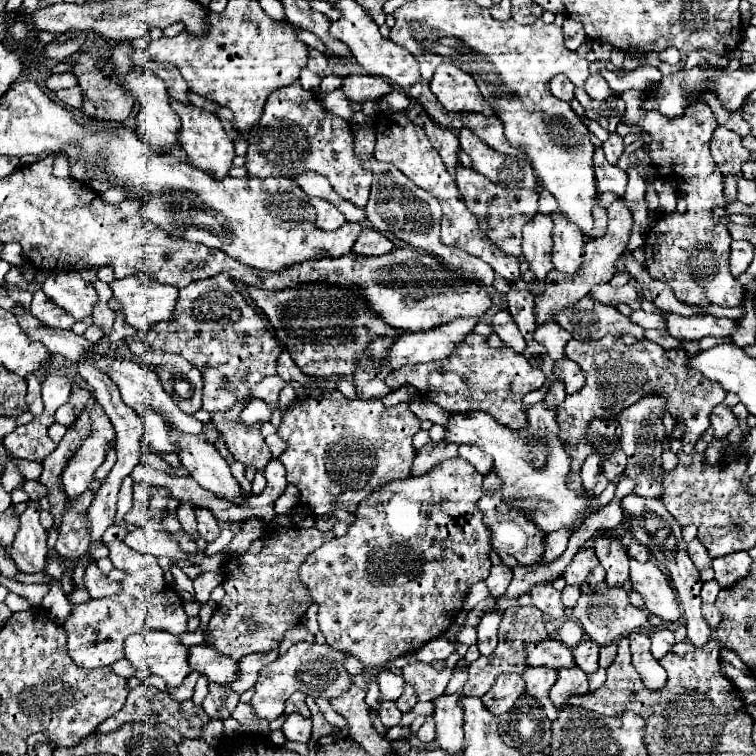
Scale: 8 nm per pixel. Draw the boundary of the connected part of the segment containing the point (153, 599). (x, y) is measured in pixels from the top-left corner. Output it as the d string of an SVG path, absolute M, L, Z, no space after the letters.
M107 543L109 559L113 567L125 569L129 575L121 581L123 591L111 599L91 599L89 603L73 605L73 613L65 623L67 645L71 659L79 667L107 667L123 659L123 641L139 631L167 631L171 635L181 635L187 631L187 615L183 601L171 601L165 595L159 595L165 589L163 569L157 563L157 557L139 553L125 543Z

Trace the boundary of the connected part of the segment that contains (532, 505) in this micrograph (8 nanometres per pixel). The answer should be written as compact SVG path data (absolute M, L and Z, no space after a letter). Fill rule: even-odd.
M541 403L528 408L528 416L531 419L529 427L524 430L513 430L501 423L497 423L497 419L493 419L489 413L483 411L469 411L469 413L457 413L451 415L449 423L447 423L447 433L445 439L453 441L453 443L473 443L479 449L483 449L483 453L491 455L495 459L497 465L497 475L503 483L501 487L501 495L503 495L503 503L525 515L529 521L533 521L539 531L543 533L553 533L559 529L569 529L571 533L577 533L587 517L591 515L591 497L587 493L579 495L575 491L571 491L567 487L567 477L571 475L571 457L567 455L567 451L563 449L563 443L559 441L559 429L557 429L557 421L555 421L555 413L547 407L543 407ZM529 434L536 435L537 441L541 445L545 445L545 465L541 469L537 469L529 457L533 451L533 443L529 441Z

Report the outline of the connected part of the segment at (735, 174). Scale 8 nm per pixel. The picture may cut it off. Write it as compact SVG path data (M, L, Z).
M719 125L713 131L711 139L711 155L715 161L725 161L719 163L719 169L723 171L725 177L725 189L723 197L727 203L737 201L737 179L743 177L741 165L749 159L749 151L741 145L741 137L735 131L729 131L727 127Z

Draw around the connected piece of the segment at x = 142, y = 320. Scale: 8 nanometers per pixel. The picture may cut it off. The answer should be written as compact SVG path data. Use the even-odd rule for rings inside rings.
M137 273L125 279L115 279L109 283L113 289L113 297L119 305L119 311L123 315L123 321L143 333L147 333L155 323L163 319L171 319L175 299L177 299L177 289L171 285L159 285L149 273Z

